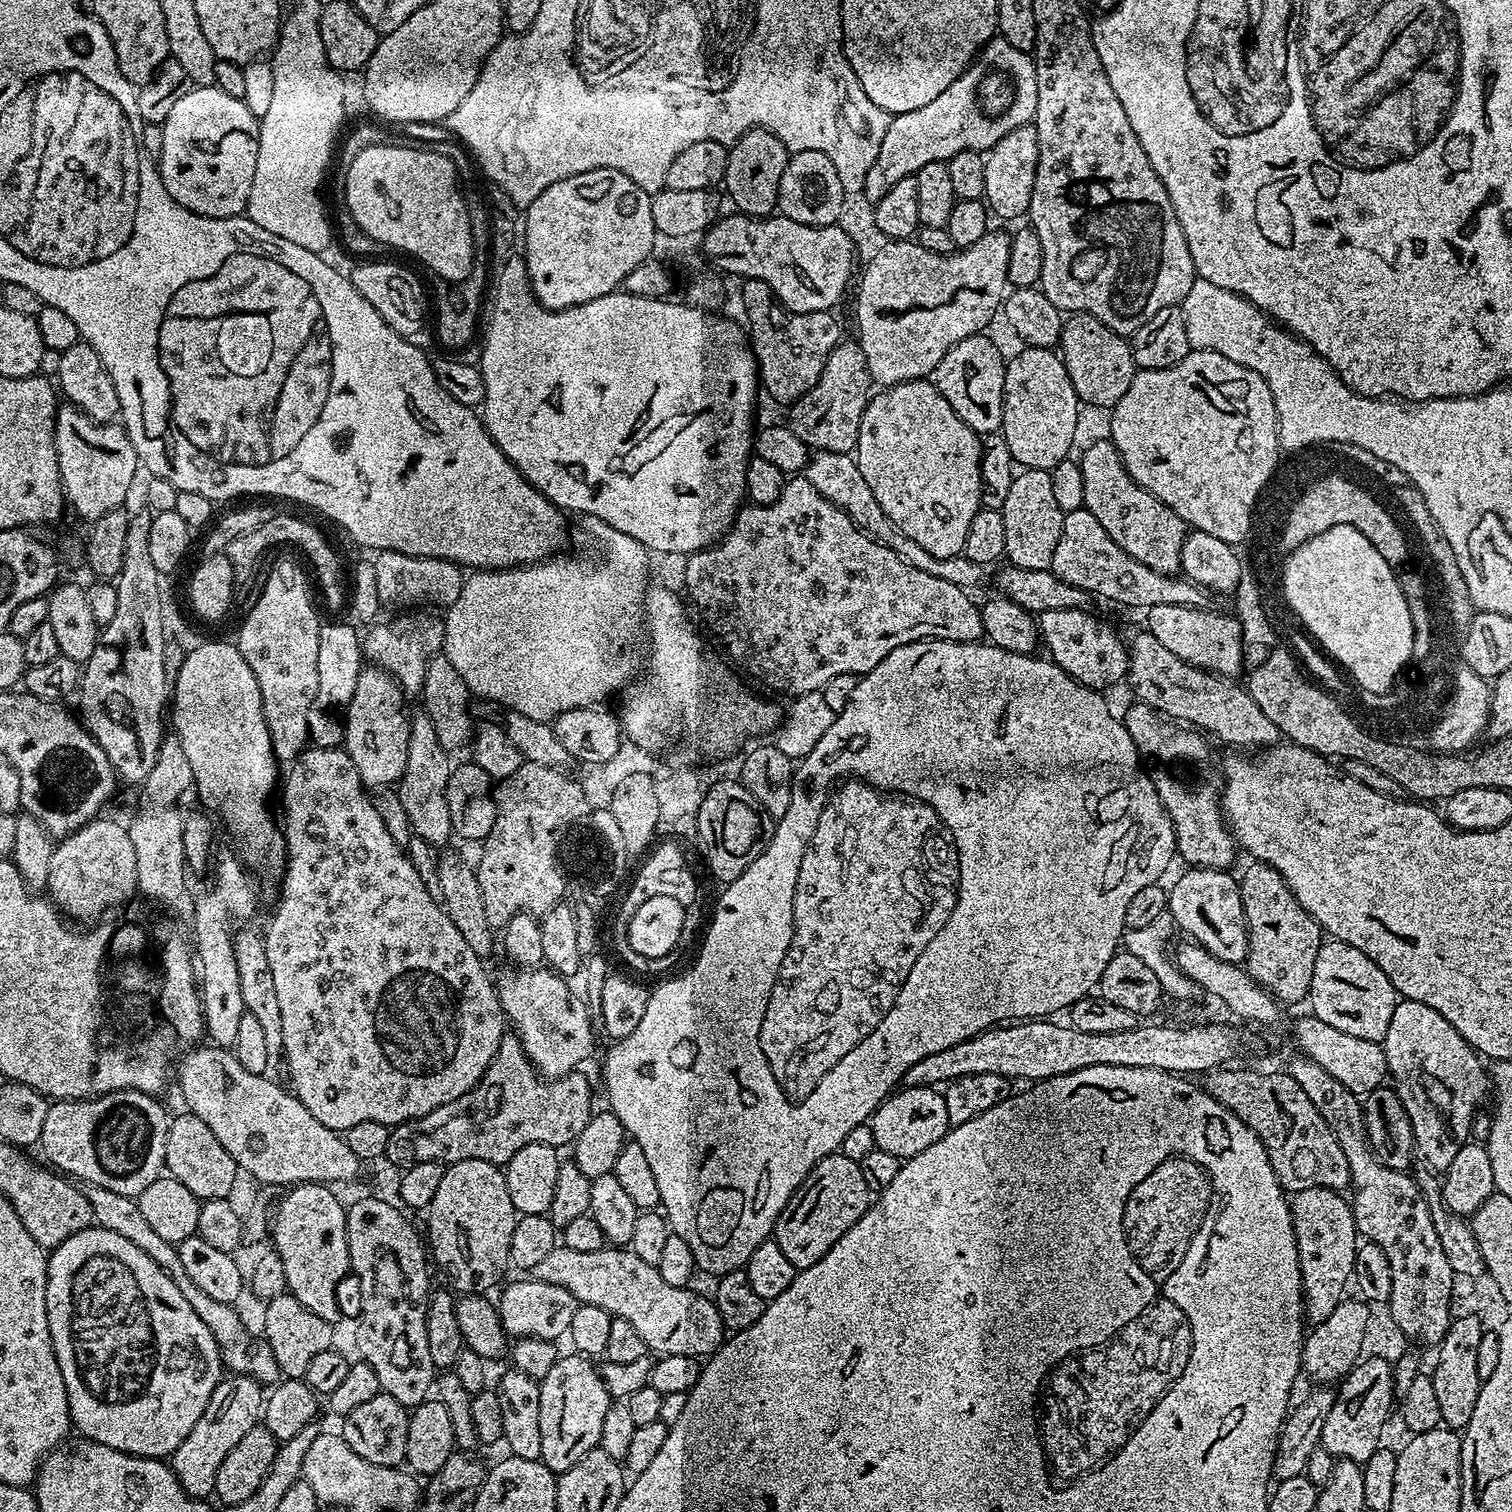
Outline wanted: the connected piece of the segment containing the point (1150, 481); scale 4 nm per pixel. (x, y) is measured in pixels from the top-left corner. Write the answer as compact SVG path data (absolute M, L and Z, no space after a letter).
M1197 348L1188 351L1186 358L1182 358L1182 362L1169 368L1146 368L1137 371L1130 388L1111 408L1111 413L1112 421L1109 432L1111 442L1118 450L1130 478L1134 478L1134 482L1138 486L1142 486L1150 494L1154 494L1154 498L1158 498L1166 506L1170 506L1170 510L1174 510L1174 514L1178 514L1178 518L1182 518L1189 529L1214 534L1214 538L1222 538L1222 542L1233 546L1240 546L1240 543L1250 536L1253 531L1256 506L1263 493L1265 477L1269 477L1277 471L1276 463L1279 462L1280 456L1282 457L1274 398L1270 394L1270 386L1266 386L1266 382L1257 372L1246 366L1238 366L1238 362L1230 362L1230 358L1222 358L1222 354Z

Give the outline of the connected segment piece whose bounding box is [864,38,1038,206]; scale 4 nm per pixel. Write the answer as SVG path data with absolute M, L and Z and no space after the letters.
M993 38L980 49L975 60L968 69L958 77L934 102L926 102L918 110L898 112L892 116L890 126L886 130L886 138L882 138L882 147L878 150L878 158L874 158L874 166L866 170L864 194L869 205L876 205L879 200L886 198L887 192L902 178L915 176L926 162L948 161L951 156L962 150L974 150L987 153L1010 130L1031 125L1036 119L1038 110L1038 74L1035 59L1029 53L1018 50L1018 46L1010 46L1010 42Z

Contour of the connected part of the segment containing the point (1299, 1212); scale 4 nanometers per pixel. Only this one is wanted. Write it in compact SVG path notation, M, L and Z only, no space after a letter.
M1311 1188L1295 1193L1291 1197L1292 1225L1298 1246L1298 1262L1302 1274L1302 1290L1304 1291L1304 1310L1309 1325L1320 1325L1334 1313L1335 1308L1345 1299L1344 1291L1350 1288L1353 1279L1354 1258L1358 1247L1358 1233L1351 1203L1344 1200L1339 1191L1330 1188Z

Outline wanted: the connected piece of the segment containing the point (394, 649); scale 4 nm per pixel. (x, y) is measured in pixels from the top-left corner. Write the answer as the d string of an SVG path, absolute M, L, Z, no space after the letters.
M412 610L407 614L396 614L393 620L385 624L376 622L363 637L364 659L369 665L389 672L399 683L405 693L423 693L426 682L428 663L444 647L444 622L439 615L428 610Z

